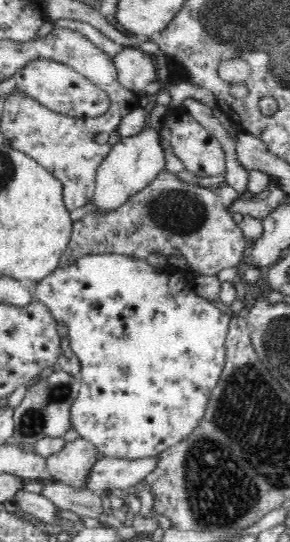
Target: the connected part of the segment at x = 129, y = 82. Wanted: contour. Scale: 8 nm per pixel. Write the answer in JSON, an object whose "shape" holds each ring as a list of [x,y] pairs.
{"shape":[[[123,47],[113,57],[117,78],[124,89],[139,93],[151,82],[156,81],[157,71],[151,55],[134,47]]]}

